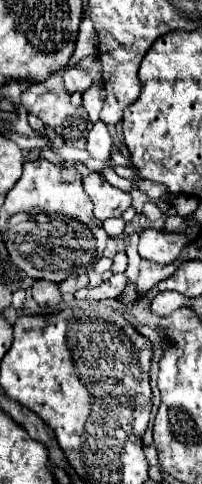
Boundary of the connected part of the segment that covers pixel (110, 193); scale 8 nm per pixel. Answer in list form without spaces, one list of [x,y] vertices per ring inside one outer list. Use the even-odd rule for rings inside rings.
[[[76,163],[76,169],[82,173],[82,183],[94,203],[94,215],[98,221],[104,221],[108,217],[122,217],[122,213],[132,205],[130,193],[112,187],[96,171],[90,171],[80,163]]]

